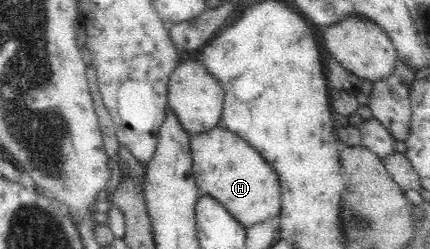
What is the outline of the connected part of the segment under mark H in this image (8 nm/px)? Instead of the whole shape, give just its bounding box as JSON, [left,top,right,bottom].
[190,125,282,228]

